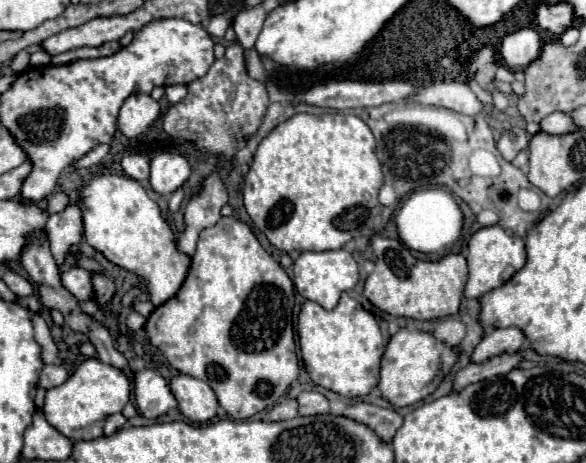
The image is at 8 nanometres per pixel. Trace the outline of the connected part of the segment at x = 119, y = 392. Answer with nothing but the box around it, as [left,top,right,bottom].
[44,358,130,440]

